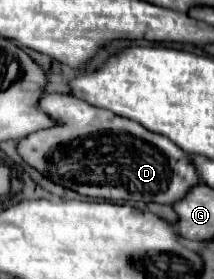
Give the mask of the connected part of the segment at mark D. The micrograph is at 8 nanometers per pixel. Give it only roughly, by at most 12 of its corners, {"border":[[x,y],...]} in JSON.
{"border":[[74,95],[18,141],[52,183],[170,205],[198,183],[188,153]]}

